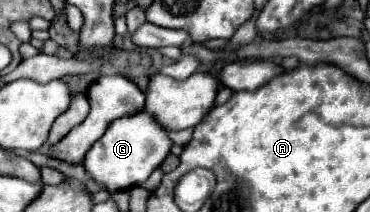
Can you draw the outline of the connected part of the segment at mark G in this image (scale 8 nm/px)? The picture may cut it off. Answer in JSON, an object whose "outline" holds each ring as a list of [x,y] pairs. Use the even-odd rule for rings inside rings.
{"outline":[[[139,112],[111,122],[109,130],[87,152],[83,164],[91,178],[105,184],[109,192],[127,190],[131,186],[141,186],[151,176],[151,172],[161,166],[161,162],[171,152],[171,146],[173,142],[157,118],[149,112]]]}

